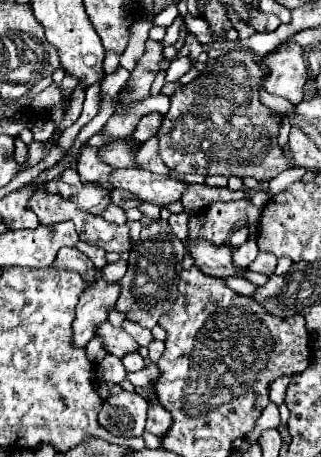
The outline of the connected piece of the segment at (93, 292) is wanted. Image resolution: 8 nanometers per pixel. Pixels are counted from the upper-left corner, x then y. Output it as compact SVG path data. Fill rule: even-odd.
M96 271L96 285L88 287L76 305L76 317L72 323L74 347L84 347L92 337L96 327L108 319L108 309L114 307L120 295L120 285L110 285L102 279L102 271Z

